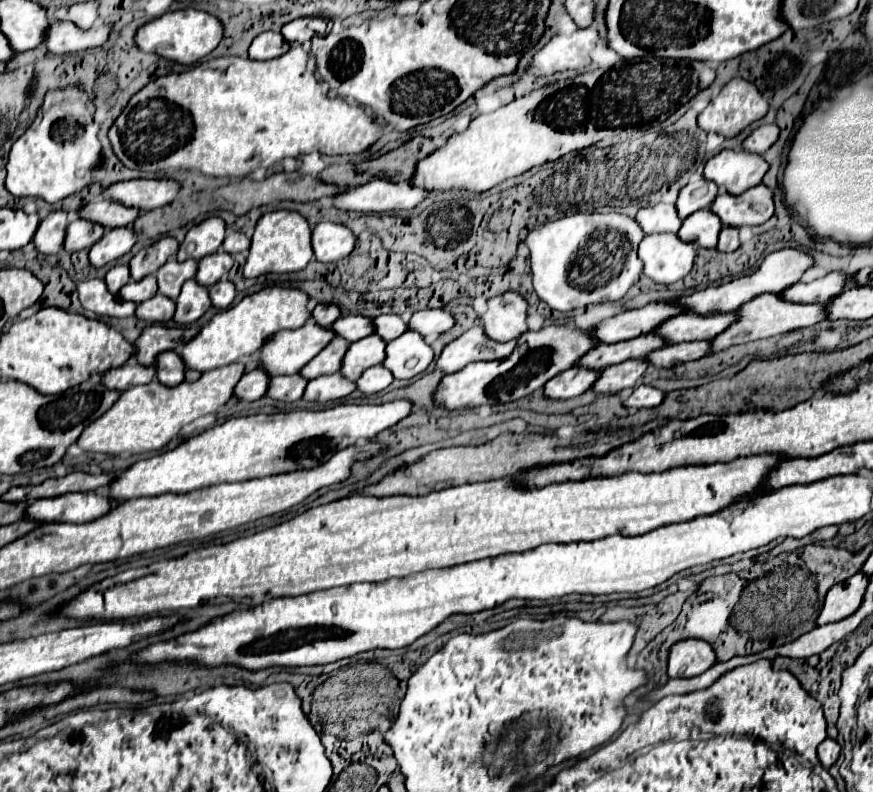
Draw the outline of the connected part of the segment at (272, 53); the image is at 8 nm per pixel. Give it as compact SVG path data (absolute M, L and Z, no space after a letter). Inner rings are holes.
M265 31L259 37L255 37L255 41L249 49L249 57L257 59L257 61L269 61L275 57L281 57L287 51L289 51L289 43L285 41L285 37L281 33Z

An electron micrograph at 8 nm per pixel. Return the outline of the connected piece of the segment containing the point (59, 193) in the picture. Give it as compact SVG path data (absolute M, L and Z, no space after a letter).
M51 99L41 105L33 125L13 143L5 185L13 197L39 197L57 203L91 185L95 181L91 169L99 163L101 145L97 133L89 133L79 121L69 121L63 107L55 107L55 99Z

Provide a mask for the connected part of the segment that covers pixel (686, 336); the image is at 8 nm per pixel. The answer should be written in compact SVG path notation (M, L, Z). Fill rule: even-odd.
M685 313L685 317L675 317L673 321L665 321L657 333L665 333L669 343L681 341L697 341L697 339L715 339L727 327L731 327L739 319L739 313Z

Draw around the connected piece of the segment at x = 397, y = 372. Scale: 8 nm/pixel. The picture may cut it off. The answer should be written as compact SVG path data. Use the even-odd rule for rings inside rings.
M409 331L397 337L397 341L387 343L387 357L383 365L395 379L411 379L423 373L431 365L433 357L435 353L423 337L417 331Z

